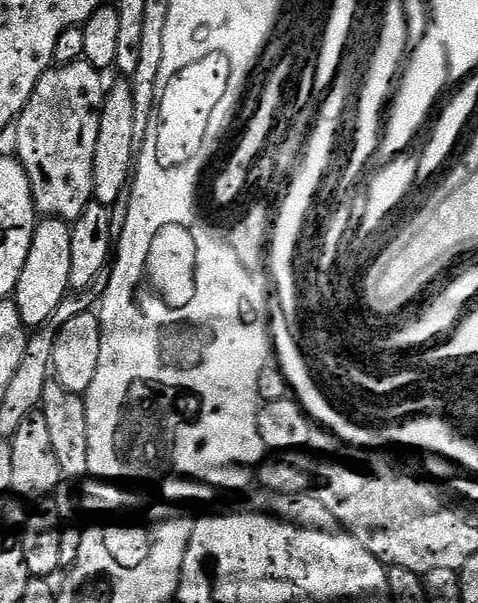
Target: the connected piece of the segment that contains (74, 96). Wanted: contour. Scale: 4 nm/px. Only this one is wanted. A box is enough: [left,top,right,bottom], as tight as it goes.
[16,61,107,223]

